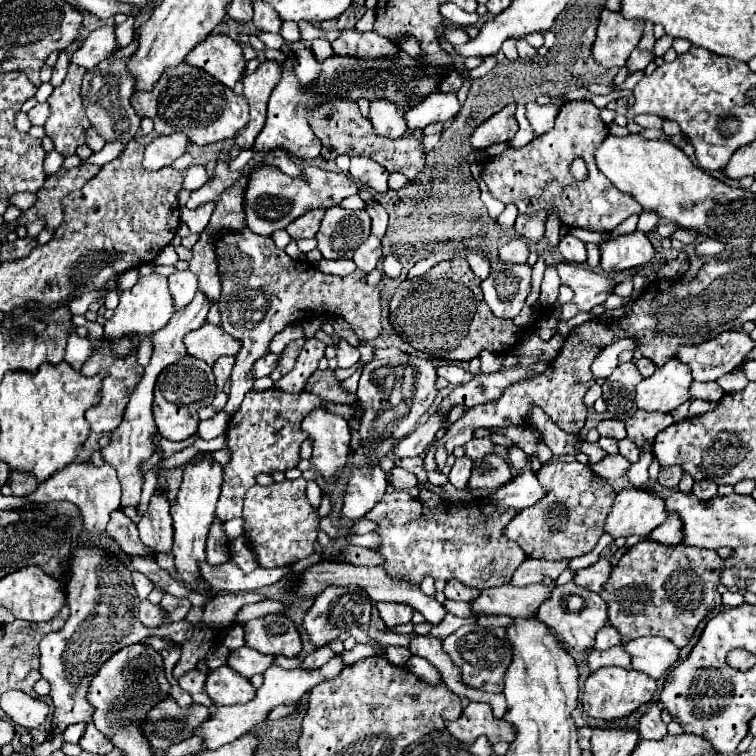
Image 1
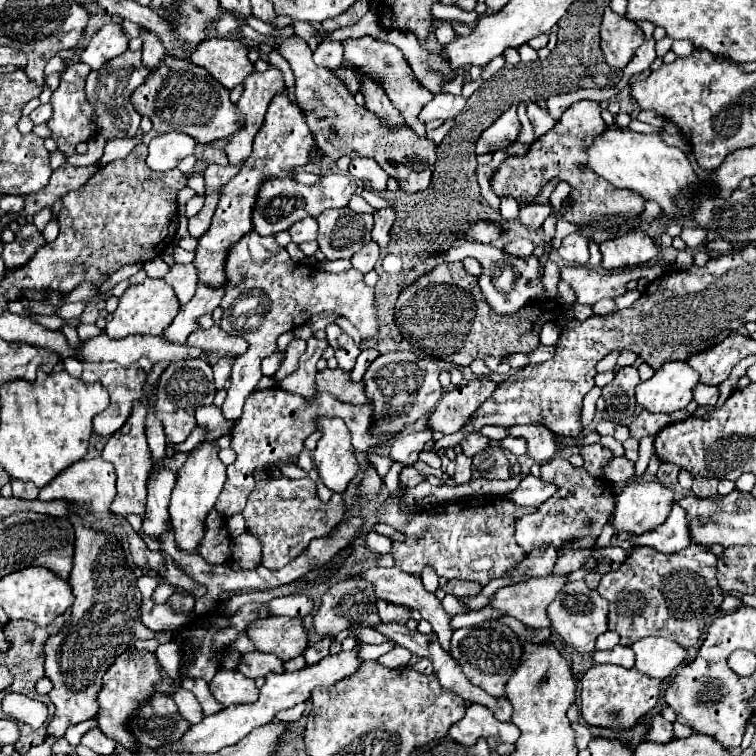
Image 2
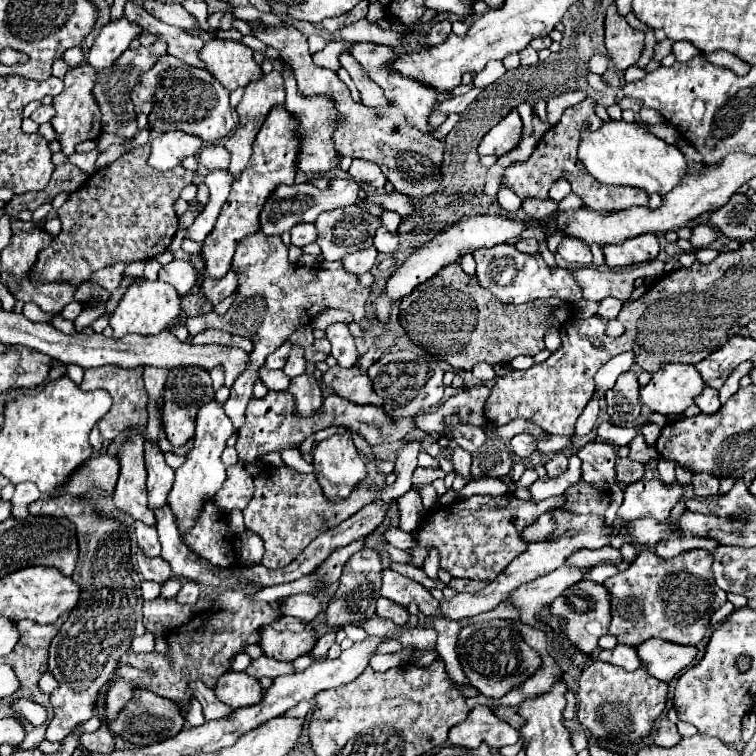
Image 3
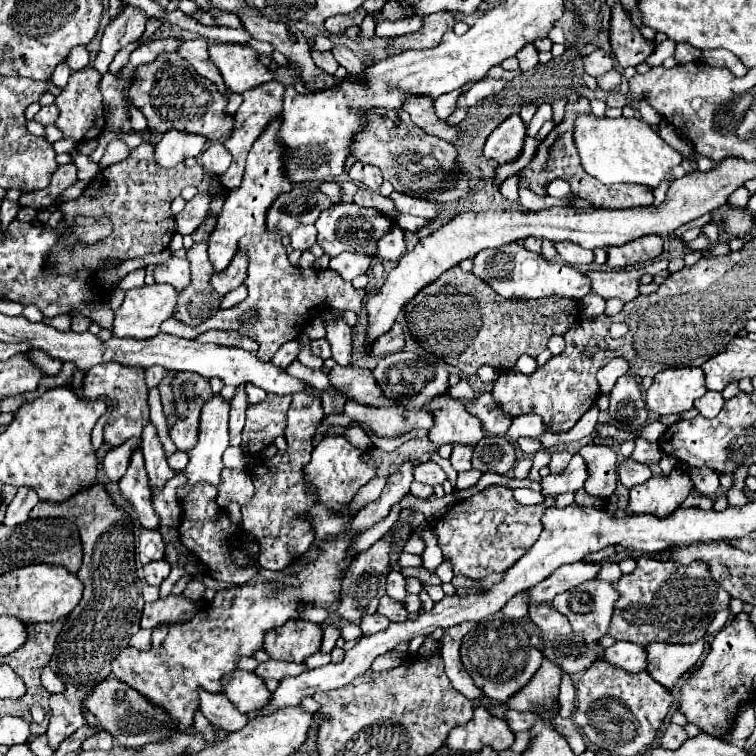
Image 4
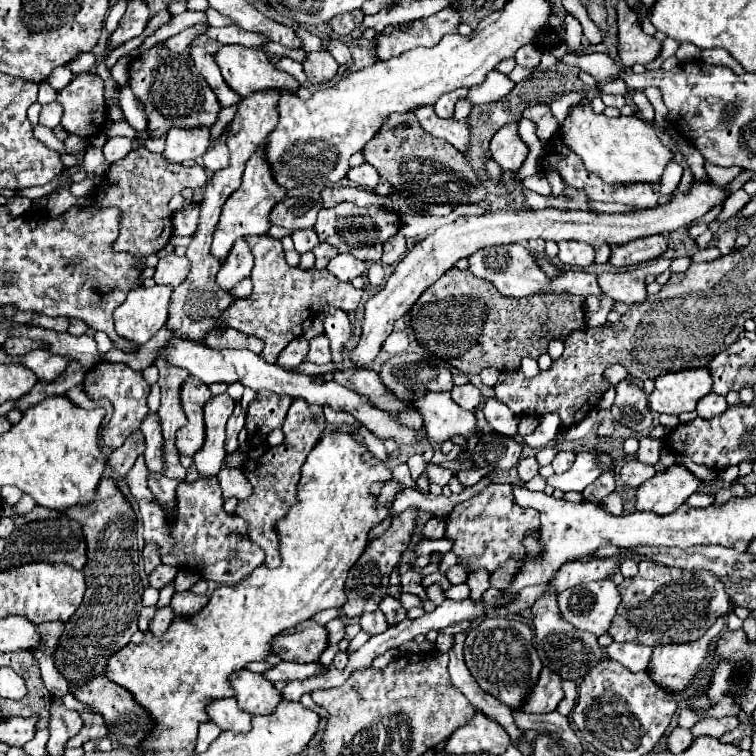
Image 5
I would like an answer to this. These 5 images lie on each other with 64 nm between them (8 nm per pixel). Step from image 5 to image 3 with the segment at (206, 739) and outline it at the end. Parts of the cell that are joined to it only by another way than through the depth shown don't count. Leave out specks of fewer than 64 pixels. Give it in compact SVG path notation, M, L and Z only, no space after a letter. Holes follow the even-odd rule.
M192 698L192 700L188 702L188 708L186 708L186 712L184 712L182 716L184 716L184 720L186 720L188 724L192 724L193 727L200 726L200 724L204 722L202 706L200 706L200 702L198 702L196 698Z

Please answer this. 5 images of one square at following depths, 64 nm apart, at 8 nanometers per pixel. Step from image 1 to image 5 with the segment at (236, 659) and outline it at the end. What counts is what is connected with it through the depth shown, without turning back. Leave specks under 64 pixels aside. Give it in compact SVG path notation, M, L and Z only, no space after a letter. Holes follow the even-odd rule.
M278 662L276 666L268 668L264 672L264 678L270 682L286 682L286 680L302 680L312 674L318 674L322 670L320 664L298 664L298 662Z

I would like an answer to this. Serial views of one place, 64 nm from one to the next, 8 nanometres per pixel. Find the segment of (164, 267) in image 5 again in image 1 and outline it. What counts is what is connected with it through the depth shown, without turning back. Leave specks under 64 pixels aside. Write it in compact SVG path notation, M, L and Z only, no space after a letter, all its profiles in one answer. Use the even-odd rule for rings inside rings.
M190 270L168 276L168 286L170 286L170 294L174 298L176 310L182 310L184 306L188 306L192 302L194 294L198 292L198 280L194 278L194 274Z

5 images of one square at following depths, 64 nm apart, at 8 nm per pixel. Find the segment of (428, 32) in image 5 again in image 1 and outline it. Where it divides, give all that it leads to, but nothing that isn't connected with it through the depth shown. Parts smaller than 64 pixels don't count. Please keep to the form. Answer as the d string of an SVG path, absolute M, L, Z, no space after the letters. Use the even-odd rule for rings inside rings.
M446 28L442 38L446 38L448 42L452 42L454 46L462 46L466 42L470 42L470 36L462 30L462 28Z

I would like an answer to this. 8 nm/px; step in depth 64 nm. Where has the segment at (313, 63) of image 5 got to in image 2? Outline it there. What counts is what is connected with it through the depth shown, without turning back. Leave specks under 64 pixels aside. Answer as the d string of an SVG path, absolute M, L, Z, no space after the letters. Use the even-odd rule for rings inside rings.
M322 40L314 50L314 62L324 68L340 68L342 66L342 46L332 40Z

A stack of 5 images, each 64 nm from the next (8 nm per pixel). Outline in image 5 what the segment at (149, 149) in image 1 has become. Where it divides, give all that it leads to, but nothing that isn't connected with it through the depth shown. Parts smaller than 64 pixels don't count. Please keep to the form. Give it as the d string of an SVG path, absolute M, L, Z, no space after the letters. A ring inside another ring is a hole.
M174 128L174 130L168 130L166 148L164 148L162 156L170 164L172 162L182 164L186 160L200 158L208 150L208 146L210 146L210 130L206 130L206 128L198 128L198 130Z

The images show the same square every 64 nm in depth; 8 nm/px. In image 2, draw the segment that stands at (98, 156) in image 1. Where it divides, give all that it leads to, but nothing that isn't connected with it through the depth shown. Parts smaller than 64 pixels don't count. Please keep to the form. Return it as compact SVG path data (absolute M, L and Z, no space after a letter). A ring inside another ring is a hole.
M143 135L128 139L112 139L108 140L104 154L99 160L100 165L106 165L116 159L124 158L134 147L142 143Z

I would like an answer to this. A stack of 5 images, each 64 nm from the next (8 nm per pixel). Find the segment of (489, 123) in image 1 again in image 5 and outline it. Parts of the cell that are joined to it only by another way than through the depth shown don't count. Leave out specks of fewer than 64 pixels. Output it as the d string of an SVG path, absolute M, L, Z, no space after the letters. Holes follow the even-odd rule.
M518 122L506 124L502 126L502 130L498 130L498 134L494 134L494 138L490 140L488 154L502 166L502 170L510 170L510 172L520 170L522 162L526 160L528 146L518 136Z

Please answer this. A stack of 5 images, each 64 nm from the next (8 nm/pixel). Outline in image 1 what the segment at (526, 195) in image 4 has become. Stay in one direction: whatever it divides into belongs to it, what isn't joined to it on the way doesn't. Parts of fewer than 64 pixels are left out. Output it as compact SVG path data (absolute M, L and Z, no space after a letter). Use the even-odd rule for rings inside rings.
M538 212L536 216L520 216L516 220L516 232L526 242L540 242L544 236L544 220L546 212Z

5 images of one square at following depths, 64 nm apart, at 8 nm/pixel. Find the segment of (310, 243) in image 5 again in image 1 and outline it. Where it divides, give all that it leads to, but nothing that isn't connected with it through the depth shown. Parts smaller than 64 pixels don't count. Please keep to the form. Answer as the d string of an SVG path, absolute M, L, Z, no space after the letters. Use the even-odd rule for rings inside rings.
M308 210L306 214L302 214L302 218L296 218L294 222L290 222L290 226L286 228L288 234L292 236L292 240L298 238L314 238L322 220L322 214L326 210Z

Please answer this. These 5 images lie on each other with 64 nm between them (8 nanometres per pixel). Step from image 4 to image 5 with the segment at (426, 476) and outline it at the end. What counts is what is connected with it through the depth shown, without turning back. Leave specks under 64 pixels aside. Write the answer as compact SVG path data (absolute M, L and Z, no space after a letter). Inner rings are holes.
M426 464L424 474L428 476L428 482L430 482L430 484L446 486L446 484L448 484L448 480L450 480L450 476L452 476L454 472L452 472L452 470L446 470L446 468L438 466L438 464Z

